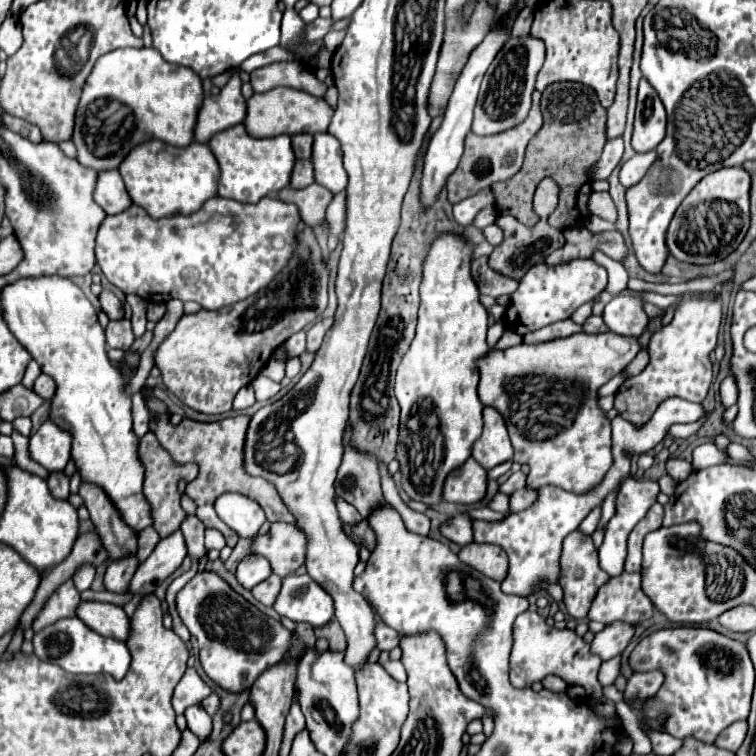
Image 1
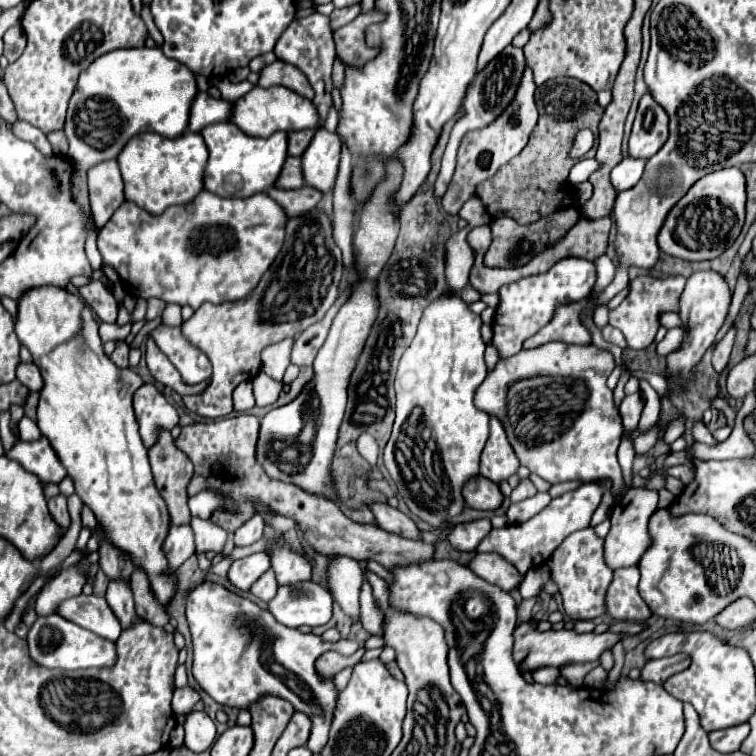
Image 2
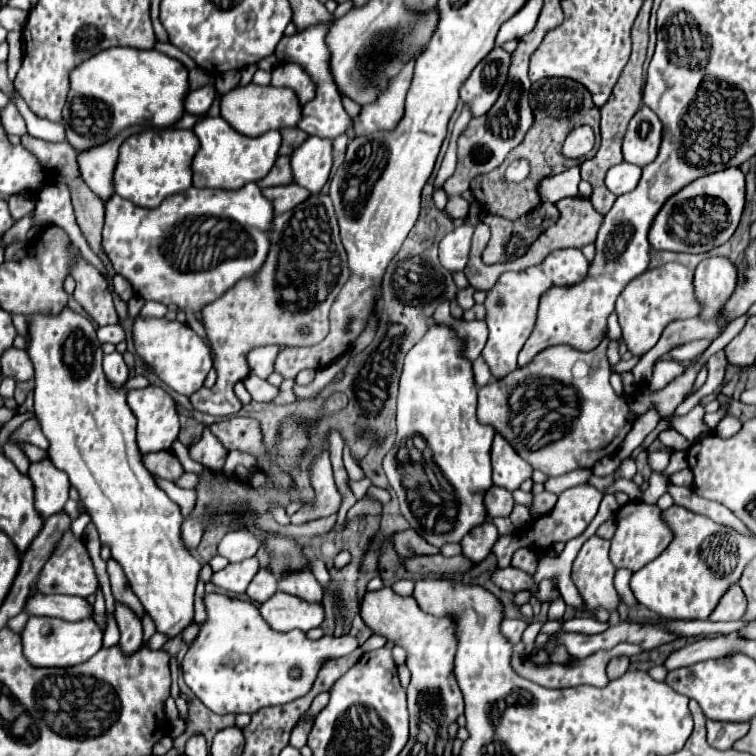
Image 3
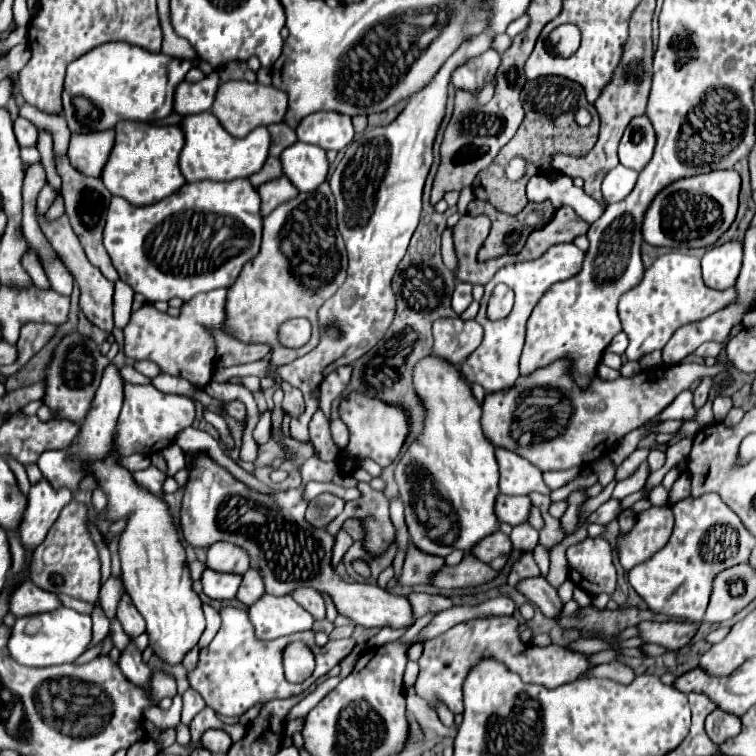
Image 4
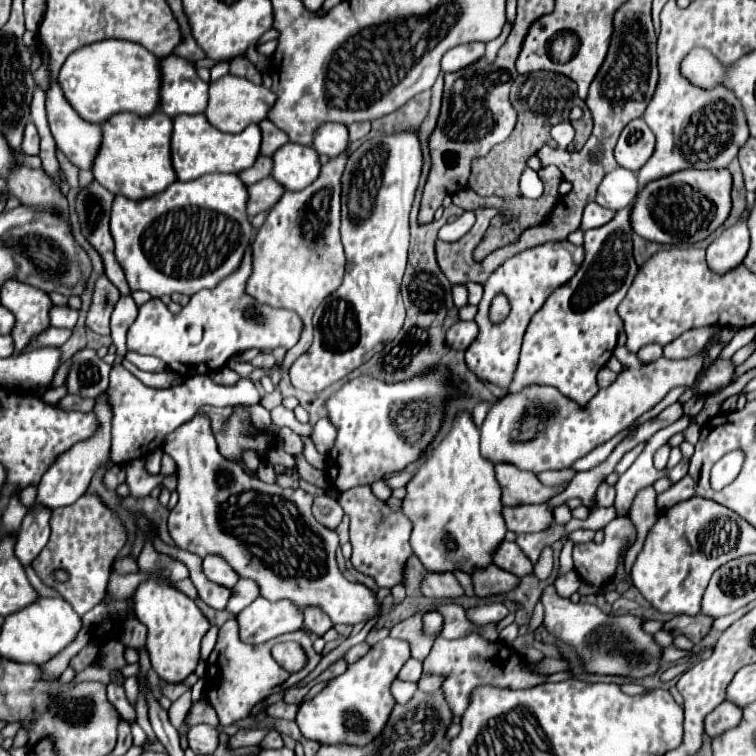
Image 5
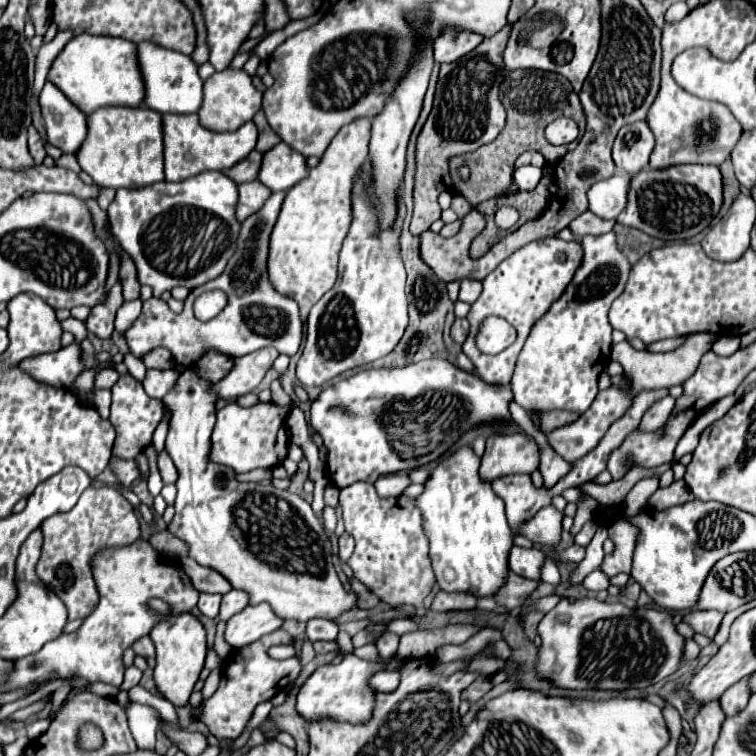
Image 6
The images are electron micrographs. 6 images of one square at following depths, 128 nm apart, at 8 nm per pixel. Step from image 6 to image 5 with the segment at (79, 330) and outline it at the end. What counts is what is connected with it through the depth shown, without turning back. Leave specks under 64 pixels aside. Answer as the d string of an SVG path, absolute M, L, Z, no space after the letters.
M52 306L52 326L56 328L74 328L78 322L78 312L74 312L72 308L60 308L60 306Z

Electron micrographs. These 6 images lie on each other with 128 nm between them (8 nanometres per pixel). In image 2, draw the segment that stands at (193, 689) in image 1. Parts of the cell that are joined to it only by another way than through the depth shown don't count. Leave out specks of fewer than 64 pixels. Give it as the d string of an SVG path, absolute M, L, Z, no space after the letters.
M186 686L186 688L174 692L172 710L174 710L174 714L186 714L186 712L190 712L190 708L192 708L198 700L200 700L198 692L194 692L190 686Z

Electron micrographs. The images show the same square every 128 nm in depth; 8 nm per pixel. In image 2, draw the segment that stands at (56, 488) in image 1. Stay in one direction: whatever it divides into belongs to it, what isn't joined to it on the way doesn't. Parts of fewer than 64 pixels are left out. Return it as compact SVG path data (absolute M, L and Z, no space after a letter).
M60 494L56 498L50 498L48 508L50 508L50 514L56 520L56 524L60 524L60 528L62 528L62 532L60 532L60 538L62 538L66 534L66 530L70 528L70 514L66 508L66 496Z

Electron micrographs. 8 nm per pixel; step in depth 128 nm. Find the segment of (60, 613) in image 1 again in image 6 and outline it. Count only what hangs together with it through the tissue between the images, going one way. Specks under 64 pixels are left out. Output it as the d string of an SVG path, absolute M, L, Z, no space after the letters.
M86 488L78 504L64 514L50 516L40 526L44 534L42 554L36 566L38 578L68 608L70 620L86 618L98 604L98 590L90 570L90 558L108 546L126 546L140 536L140 522L132 504L114 488Z

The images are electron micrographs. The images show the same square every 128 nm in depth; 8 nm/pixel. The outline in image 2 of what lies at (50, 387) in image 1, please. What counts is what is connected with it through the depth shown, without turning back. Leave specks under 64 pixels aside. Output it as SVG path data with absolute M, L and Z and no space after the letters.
M20 362L20 364L16 366L16 378L18 378L30 392L40 392L42 386L44 386L44 380L42 380L36 364Z

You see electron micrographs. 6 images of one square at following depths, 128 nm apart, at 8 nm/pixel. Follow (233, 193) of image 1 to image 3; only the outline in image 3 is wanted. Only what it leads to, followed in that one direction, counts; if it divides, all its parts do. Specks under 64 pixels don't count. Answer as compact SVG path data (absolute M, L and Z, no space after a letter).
M206 116L198 120L192 132L200 140L200 148L192 158L192 182L196 188L222 188L222 190L238 190L248 182L258 182L264 178L276 162L280 148L280 132L268 130L258 138L248 138L230 128L230 124L216 116Z

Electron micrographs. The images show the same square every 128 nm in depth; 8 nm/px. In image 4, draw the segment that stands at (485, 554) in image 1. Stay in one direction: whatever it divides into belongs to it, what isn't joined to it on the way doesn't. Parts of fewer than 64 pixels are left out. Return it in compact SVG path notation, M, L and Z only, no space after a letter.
M542 576L526 578L518 584L518 592L522 592L532 604L536 604L546 618L558 618L562 612L562 600L558 598L558 590L552 588Z

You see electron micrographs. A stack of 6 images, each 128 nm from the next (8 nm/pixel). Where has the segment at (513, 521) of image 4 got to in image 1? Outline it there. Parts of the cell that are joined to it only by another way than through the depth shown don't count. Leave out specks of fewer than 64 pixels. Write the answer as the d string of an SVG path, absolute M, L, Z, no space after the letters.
M466 460L454 476L446 478L444 484L444 500L458 504L476 504L486 496L488 476L486 470L474 460Z

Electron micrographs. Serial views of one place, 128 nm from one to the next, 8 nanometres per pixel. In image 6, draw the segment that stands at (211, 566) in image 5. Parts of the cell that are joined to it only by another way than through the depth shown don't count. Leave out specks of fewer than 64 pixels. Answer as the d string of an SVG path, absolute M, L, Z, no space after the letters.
M184 558L184 560L182 560L182 566L184 566L186 574L190 576L192 584L196 586L196 590L200 590L200 592L224 596L226 592L232 590L230 582L224 580L222 574L214 572L212 568L206 568L206 566L196 564L196 560L192 560L192 558Z

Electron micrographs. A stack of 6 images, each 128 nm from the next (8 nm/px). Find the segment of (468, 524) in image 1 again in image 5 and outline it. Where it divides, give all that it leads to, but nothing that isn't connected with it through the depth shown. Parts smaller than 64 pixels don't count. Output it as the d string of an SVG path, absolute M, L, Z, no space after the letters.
M502 542L500 548L496 550L494 556L494 564L500 566L502 570L508 570L516 576L528 576L534 572L532 562L528 560L528 556L520 550L520 546L516 542Z

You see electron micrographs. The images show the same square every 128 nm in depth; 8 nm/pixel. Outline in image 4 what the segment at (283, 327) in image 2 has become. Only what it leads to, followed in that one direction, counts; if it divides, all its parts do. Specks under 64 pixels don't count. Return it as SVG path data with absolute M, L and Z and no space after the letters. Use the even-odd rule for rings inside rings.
M320 184L314 192L302 192L296 198L280 204L268 218L264 218L264 236L262 246L256 258L252 258L248 264L244 264L238 280L228 290L228 302L226 302L226 332L242 342L262 342L272 346L270 362L273 366L284 366L292 360L304 356L318 344L318 308L324 304L326 298L330 298L346 280L346 248L342 242L342 236L336 228L336 206L334 196L330 190L330 184ZM304 316L312 324L312 338L302 348L284 348L278 344L276 334L278 326L290 318ZM238 400L226 402L226 404L224 404L224 410L226 410L232 418L236 418L238 422L244 422L244 420L246 420L246 408L244 408L244 404L238 402Z

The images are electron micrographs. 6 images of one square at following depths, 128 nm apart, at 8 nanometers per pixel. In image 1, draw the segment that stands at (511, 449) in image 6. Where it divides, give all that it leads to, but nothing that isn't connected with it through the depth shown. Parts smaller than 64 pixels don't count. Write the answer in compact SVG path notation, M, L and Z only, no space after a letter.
M580 332L542 344L518 344L502 352L490 350L490 354L478 362L478 398L484 406L492 406L502 414L514 446L514 462L530 466L528 486L558 486L568 492L588 492L600 484L612 466L612 442L610 420L598 406L598 390L612 376L624 370L626 364L630 364L630 360L638 354L638 350L640 344L636 338L618 336L614 332Z

